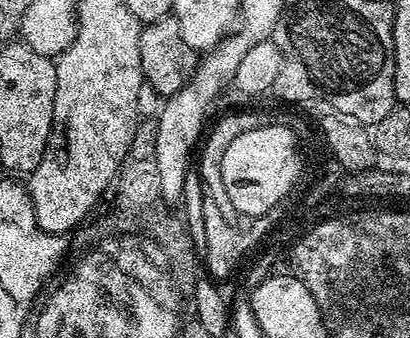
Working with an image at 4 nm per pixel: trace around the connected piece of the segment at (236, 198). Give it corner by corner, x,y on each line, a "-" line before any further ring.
262,123
247,130
227,146
221,163
221,177
225,183
227,195
235,210
242,217
252,212
261,212
261,208
273,204
277,196
282,196
287,181
293,176
293,150
296,131
285,124

